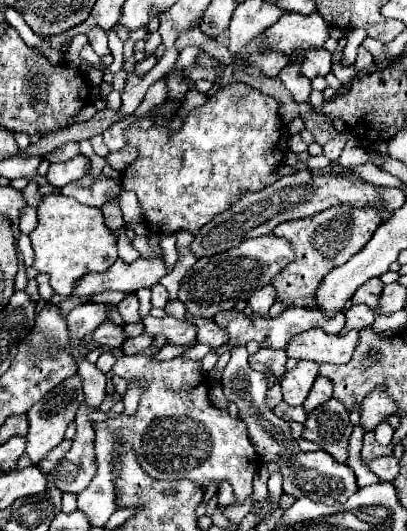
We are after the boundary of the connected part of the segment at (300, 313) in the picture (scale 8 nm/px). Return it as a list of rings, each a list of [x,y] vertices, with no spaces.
[[[288,308],[278,318],[248,318],[246,314],[240,314],[240,312],[232,310],[232,312],[220,312],[216,316],[216,320],[218,320],[218,326],[222,326],[230,332],[228,348],[244,346],[250,340],[256,340],[264,348],[286,348],[292,336],[296,336],[300,332],[306,332],[310,328],[324,328],[326,332],[340,332],[342,326],[344,326],[344,312],[338,310],[334,316],[326,316],[324,312],[316,312],[316,310]]]

